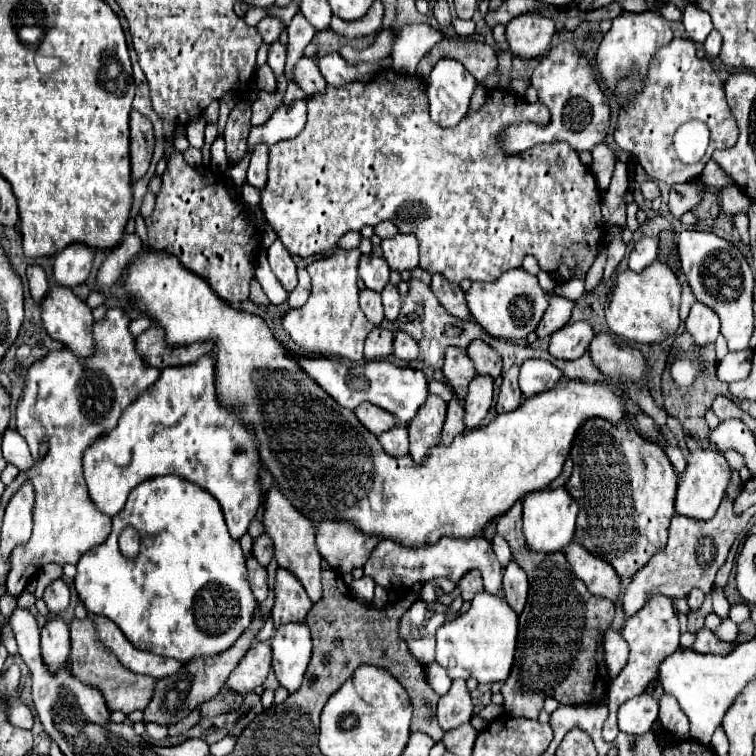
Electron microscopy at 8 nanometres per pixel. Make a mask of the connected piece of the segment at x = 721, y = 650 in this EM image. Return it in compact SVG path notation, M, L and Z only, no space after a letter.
M701 628L701 632L697 634L697 640L693 644L693 650L699 654L719 654L719 656L727 656L733 650L733 644L719 640L711 630Z

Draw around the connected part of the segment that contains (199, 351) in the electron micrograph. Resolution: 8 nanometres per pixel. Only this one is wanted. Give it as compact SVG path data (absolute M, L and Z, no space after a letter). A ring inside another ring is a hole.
M151 326L147 332L137 336L137 348L147 364L163 370L167 366L183 366L197 362L203 354L209 354L215 344L213 342L195 342L187 346L169 346L165 342L165 332L161 326Z

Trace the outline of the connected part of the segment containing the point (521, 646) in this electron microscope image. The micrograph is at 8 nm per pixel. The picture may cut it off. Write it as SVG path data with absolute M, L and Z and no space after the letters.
M521 502L513 504L499 520L497 520L497 532L505 536L505 540L511 546L513 560L527 572L529 578L533 578L537 570L537 584L529 584L529 598L519 614L519 636L517 636L517 652L515 652L515 664L511 670L511 676L501 686L501 694L505 698L505 710L511 717L525 717L537 719L544 706L546 698L561 700L561 704L585 704L589 698L601 698L607 692L607 666L605 666L605 654L603 654L603 634L611 626L615 616L615 606L607 598L593 596L587 586L571 572L569 562L565 560L563 552L555 554L539 554L531 552L523 530L521 530Z

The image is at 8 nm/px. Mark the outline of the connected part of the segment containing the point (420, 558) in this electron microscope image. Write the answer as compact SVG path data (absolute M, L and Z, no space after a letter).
M443 536L435 544L421 544L421 546L403 546L395 540L381 540L377 548L373 550L371 558L365 564L365 574L375 580L377 586L385 588L393 594L405 594L419 582L429 582L435 578L447 578L451 582L457 582L465 572L479 570L485 582L485 590L491 594L497 594L501 588L501 566L497 556L491 550L491 544L483 536L473 538L455 538L455 536Z

